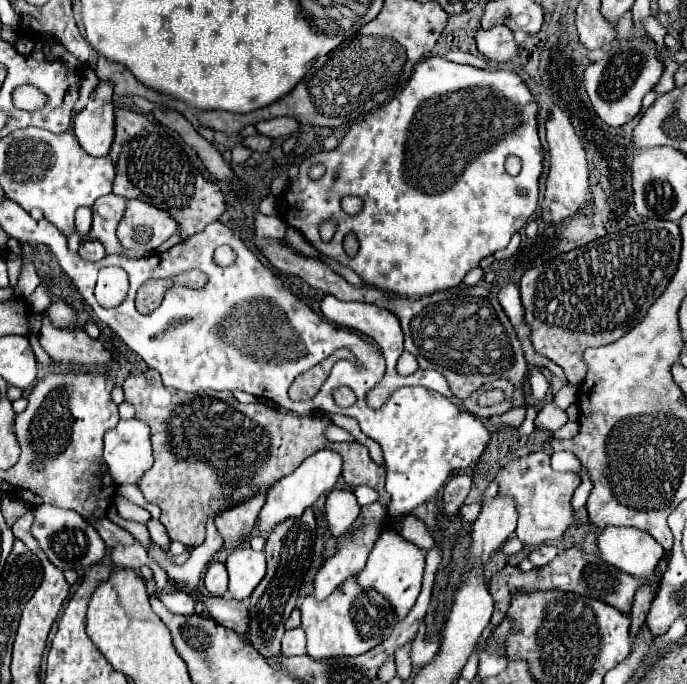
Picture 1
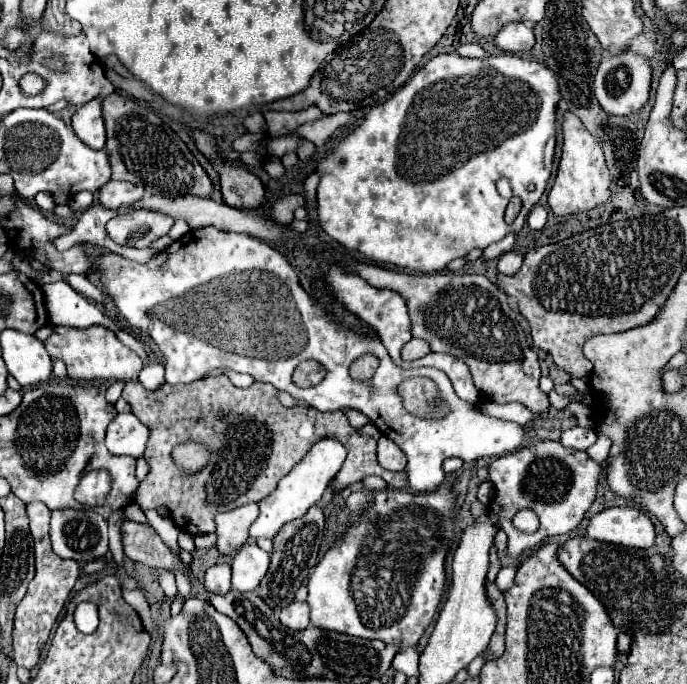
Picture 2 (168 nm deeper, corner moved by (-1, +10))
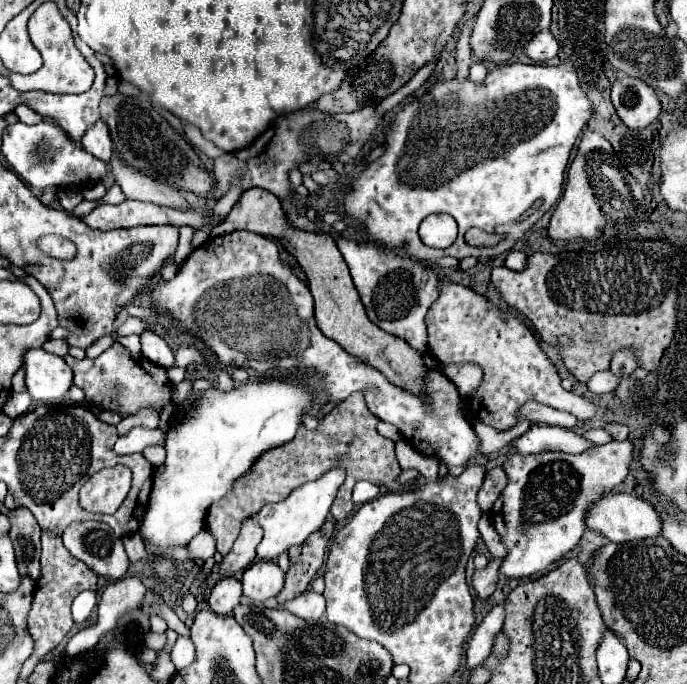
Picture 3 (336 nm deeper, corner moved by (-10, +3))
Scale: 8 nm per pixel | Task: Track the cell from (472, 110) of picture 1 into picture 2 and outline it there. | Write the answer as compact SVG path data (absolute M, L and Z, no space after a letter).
M501 53L497 57L487 57L487 59L465 59L461 55L437 55L433 57L425 67L417 69L411 79L407 81L407 85L403 85L393 97L390 97L383 103L373 107L363 123L349 133L335 151L331 151L321 163L319 163L319 171L323 173L319 187L317 187L317 207L319 207L319 225L321 229L331 235L333 239L337 239L343 247L351 249L351 251L359 251L365 257L369 257L371 261L377 263L389 263L395 267L403 267L403 269L413 269L413 271L421 271L421 273L439 273L447 267L447 263L455 257L465 257L471 249L475 247L487 247L499 239L503 239L507 235L507 223L503 221L505 209L509 199L501 197L497 193L495 183L505 177L511 183L513 195L519 197L523 201L523 209L519 213L519 217L515 219L515 223L509 225L509 233L519 233L529 211L537 205L537 201L541 199L547 181L551 177L551 167L553 167L553 153L555 153L555 137L557 137L557 123L555 123L555 111L557 111L557 103L561 99L561 91L559 91L559 83L557 83L557 75L553 69L549 69L543 63L537 61L529 61L511 53Z

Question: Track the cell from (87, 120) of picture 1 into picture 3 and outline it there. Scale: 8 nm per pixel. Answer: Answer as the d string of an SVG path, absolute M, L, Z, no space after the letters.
M98 120L92 128L86 130L86 134L82 136L82 146L96 158L110 162L112 152L114 152L114 144L108 132L108 126L104 124L104 120Z

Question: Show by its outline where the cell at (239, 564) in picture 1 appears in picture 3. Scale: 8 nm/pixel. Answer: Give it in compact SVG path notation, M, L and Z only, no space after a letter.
M260 560L244 570L244 596L252 602L264 602L282 590L282 568L272 560Z

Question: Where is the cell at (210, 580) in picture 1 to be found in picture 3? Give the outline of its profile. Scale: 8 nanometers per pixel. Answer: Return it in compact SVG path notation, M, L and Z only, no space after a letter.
M234 576L222 578L214 584L208 596L208 604L216 614L232 614L232 610L240 604L242 584Z

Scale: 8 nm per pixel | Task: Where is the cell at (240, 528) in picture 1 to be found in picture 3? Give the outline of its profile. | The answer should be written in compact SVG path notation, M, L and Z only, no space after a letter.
M248 518L244 520L242 528L240 528L240 534L232 546L232 550L224 556L222 564L220 564L220 574L222 576L234 576L236 572L240 570L246 570L254 558L256 558L256 548L254 548L254 540L256 544L262 540L262 528L258 524L258 532L254 534L254 522L256 518Z

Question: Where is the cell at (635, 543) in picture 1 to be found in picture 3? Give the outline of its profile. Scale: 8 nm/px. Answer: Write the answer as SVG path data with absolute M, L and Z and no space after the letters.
M606 494L590 510L586 526L600 532L610 542L630 542L640 538L656 538L662 532L662 520L650 502L640 500L632 494Z

